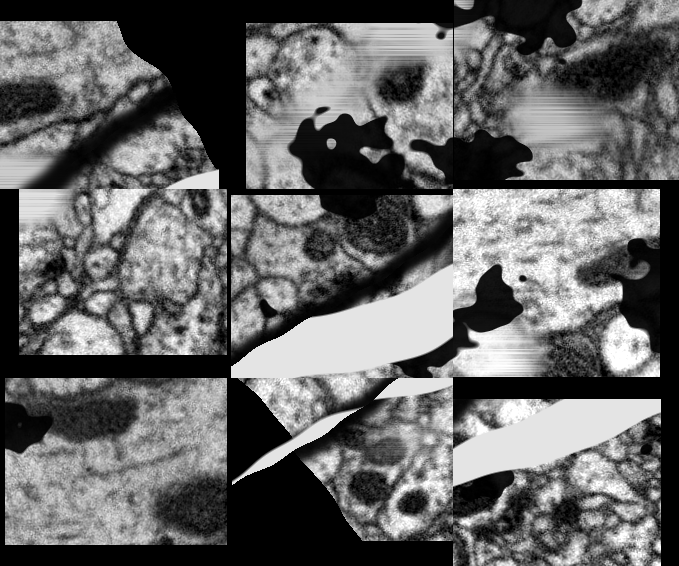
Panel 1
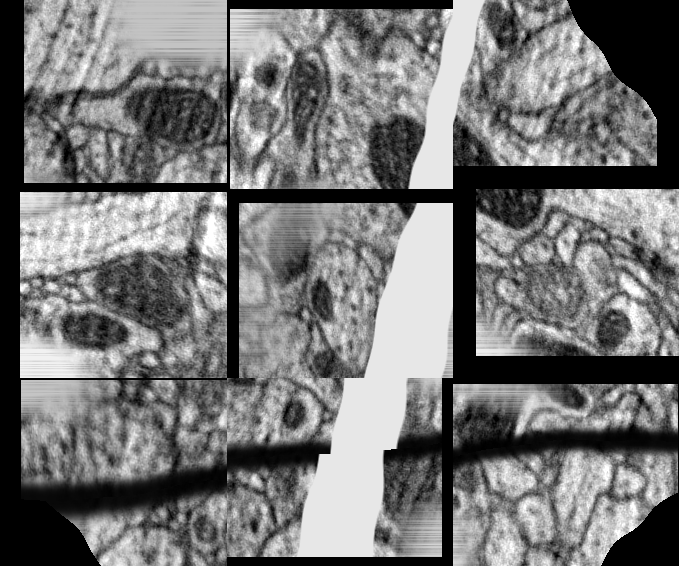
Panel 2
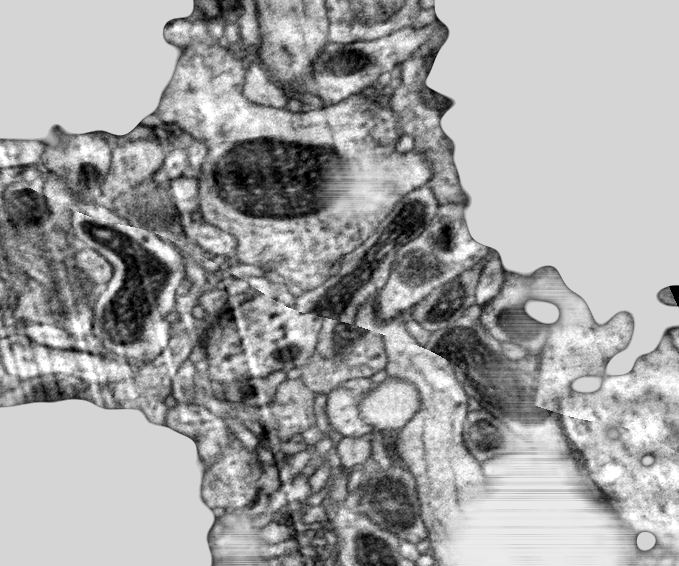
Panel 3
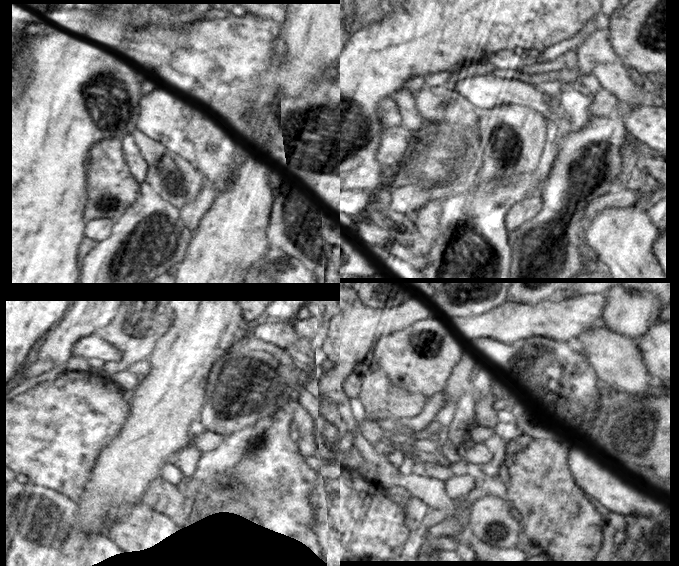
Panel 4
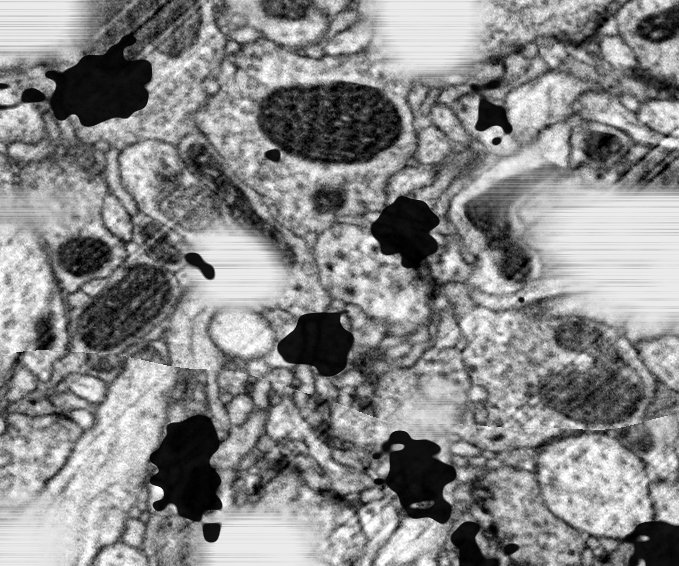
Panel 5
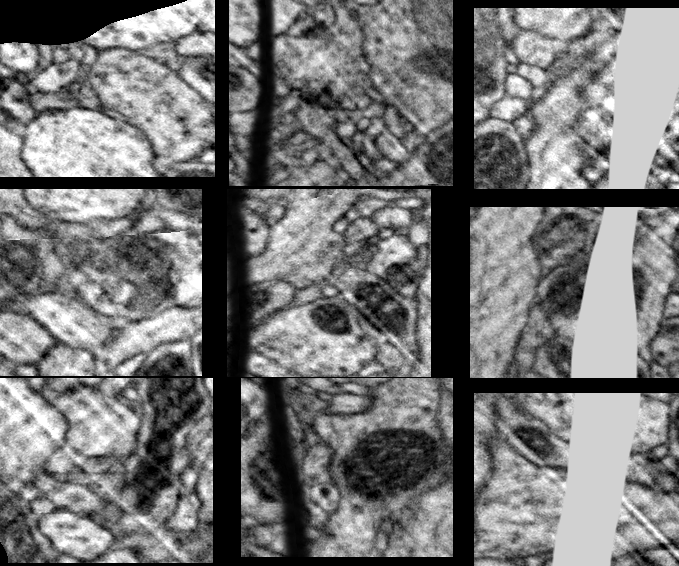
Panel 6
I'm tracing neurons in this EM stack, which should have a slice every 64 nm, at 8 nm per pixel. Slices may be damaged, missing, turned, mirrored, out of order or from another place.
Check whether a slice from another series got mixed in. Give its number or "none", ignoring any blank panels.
1

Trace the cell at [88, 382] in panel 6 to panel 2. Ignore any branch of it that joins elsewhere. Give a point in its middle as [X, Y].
[537, 519]

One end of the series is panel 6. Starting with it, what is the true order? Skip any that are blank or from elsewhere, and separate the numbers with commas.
6, 4, 2, 3, 5

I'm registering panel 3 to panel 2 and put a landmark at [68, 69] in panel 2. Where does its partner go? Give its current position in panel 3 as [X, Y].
[608, 450]

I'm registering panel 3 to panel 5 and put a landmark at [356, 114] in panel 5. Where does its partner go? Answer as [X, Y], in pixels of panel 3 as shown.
[257, 167]

